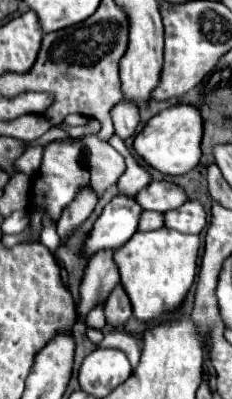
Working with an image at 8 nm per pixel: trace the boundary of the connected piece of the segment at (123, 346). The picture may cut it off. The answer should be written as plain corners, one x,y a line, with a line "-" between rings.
121,329
111,331
111,333
105,333
103,341
97,343
97,347
117,347
117,349
121,349
121,351
129,357
129,361
131,361
133,367
139,365
141,349
139,349
137,337
133,337
131,333
125,333
125,331
121,331

